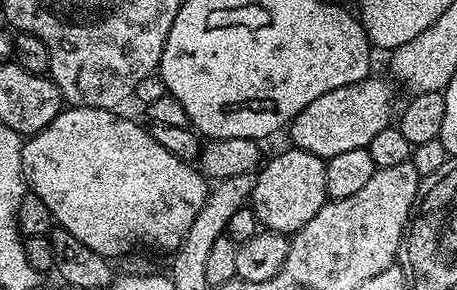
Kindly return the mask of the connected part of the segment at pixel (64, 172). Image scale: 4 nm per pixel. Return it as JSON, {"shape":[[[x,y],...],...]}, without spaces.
{"shape":[[[74,106],[61,110],[59,116],[49,126],[31,135],[24,142],[22,168],[27,189],[31,193],[37,194],[42,200],[42,204],[46,204],[46,208],[50,208],[55,225],[59,229],[70,232],[70,236],[82,240],[82,244],[86,244],[86,248],[94,248],[94,252],[98,252],[103,258],[116,260],[125,254],[148,248],[144,246],[174,252],[182,244],[186,232],[190,232],[190,224],[194,224],[194,216],[198,216],[198,212],[202,212],[202,204],[208,199],[209,183],[195,165],[178,160],[178,156],[174,156],[174,152],[166,152],[166,148],[162,148],[162,144],[158,144],[158,140],[154,140],[151,129],[143,130],[138,123],[131,122],[128,118],[119,118],[118,115],[119,113],[110,110],[86,108],[85,106]]]}

